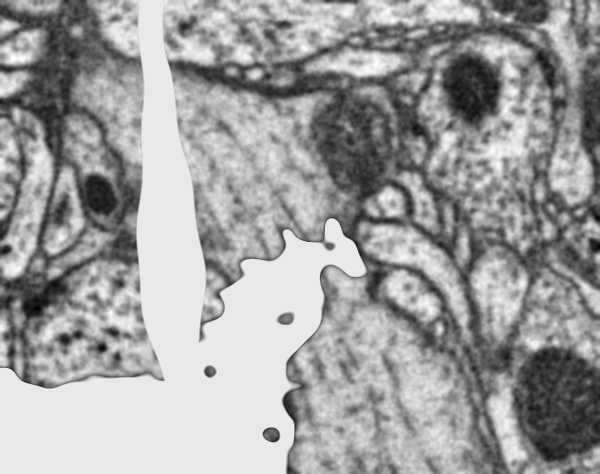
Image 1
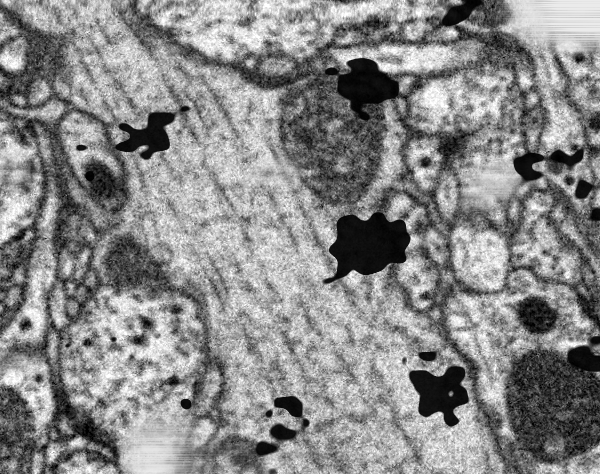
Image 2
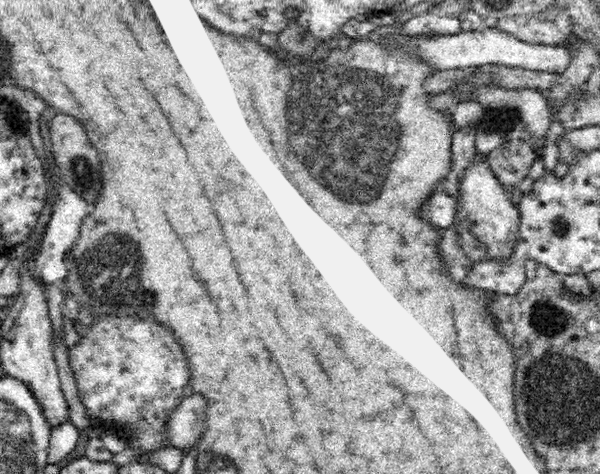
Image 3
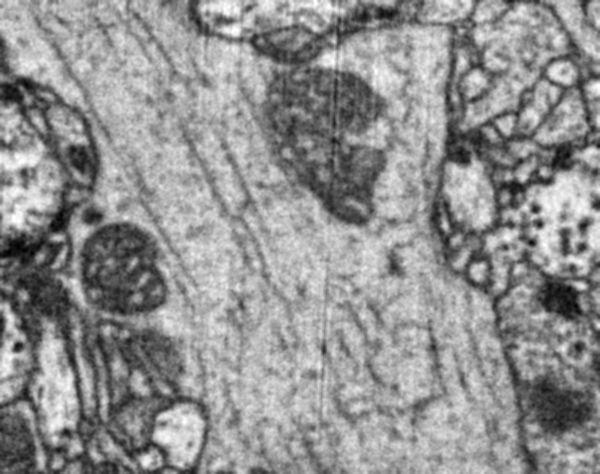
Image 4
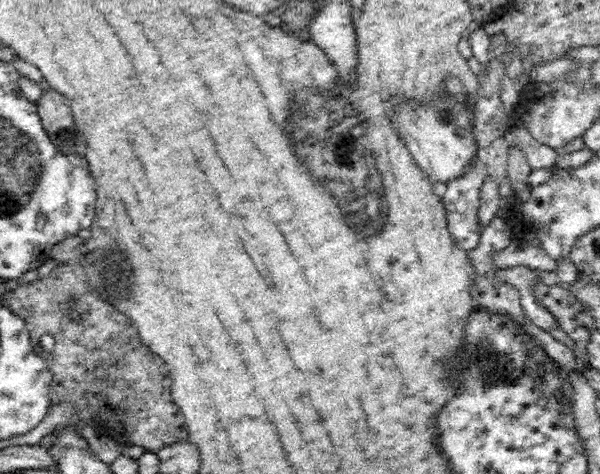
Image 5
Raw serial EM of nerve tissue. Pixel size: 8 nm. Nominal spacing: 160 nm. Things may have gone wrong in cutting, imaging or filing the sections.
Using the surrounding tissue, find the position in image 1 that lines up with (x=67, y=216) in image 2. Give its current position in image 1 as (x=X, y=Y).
(x=50, y=216)

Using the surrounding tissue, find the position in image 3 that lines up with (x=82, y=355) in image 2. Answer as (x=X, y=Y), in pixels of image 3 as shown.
(x=74, y=361)

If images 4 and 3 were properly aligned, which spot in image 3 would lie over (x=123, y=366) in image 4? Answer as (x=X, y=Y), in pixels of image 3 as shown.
(x=115, y=372)

